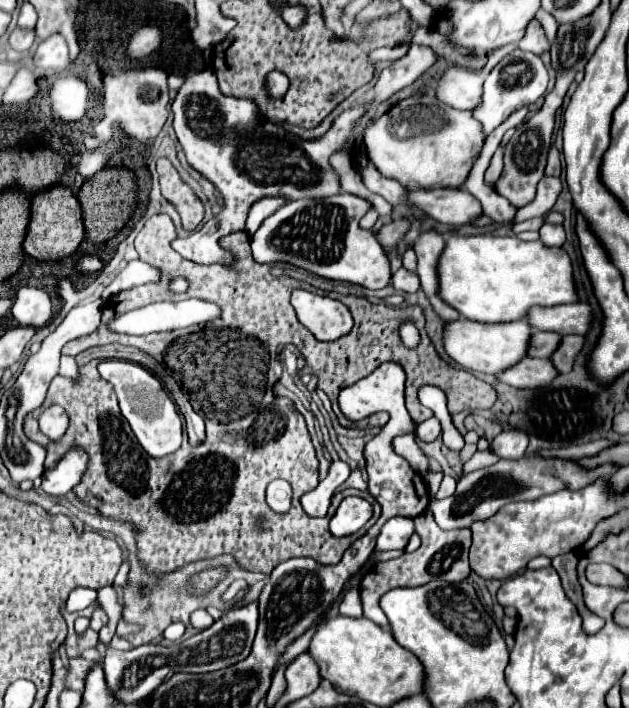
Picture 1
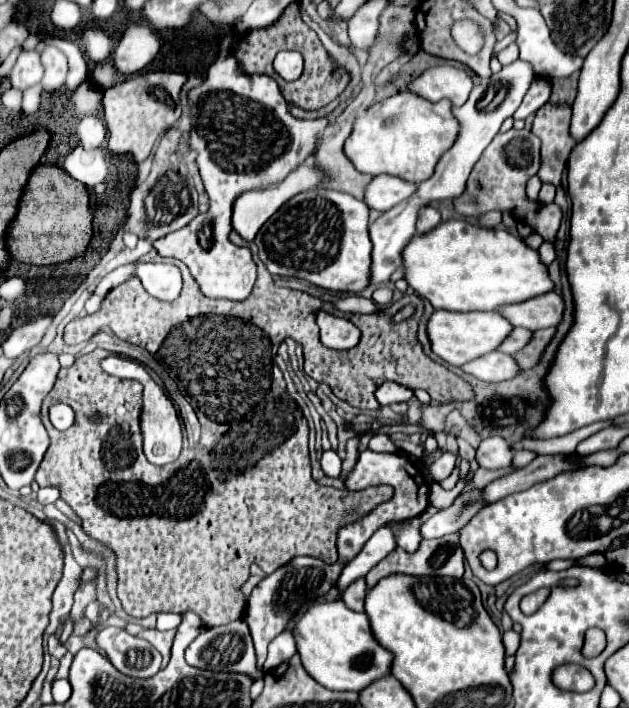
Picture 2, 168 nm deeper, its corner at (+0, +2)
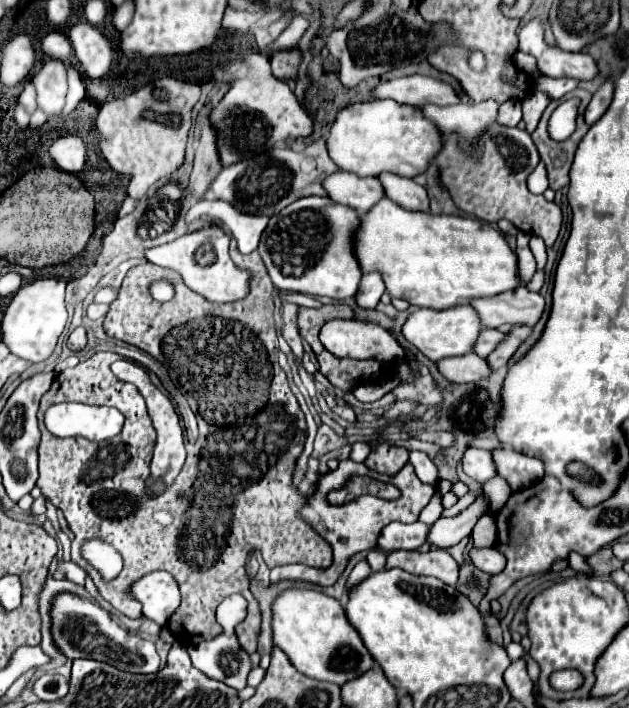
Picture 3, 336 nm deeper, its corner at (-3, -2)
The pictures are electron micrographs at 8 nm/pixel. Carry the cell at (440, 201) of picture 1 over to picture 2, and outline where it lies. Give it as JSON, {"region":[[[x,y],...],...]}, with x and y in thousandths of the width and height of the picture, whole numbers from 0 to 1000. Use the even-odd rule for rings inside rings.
{"region":[[[598,247],[582,270],[582,290],[604,301],[630,292],[661,270],[658,258],[649,258],[626,247]]]}

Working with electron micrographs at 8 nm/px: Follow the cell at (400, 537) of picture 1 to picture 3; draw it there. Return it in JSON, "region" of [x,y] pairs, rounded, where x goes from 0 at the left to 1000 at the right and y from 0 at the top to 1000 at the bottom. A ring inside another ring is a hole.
{"region":[[[593,775],[593,778],[587,778],[587,784],[583,784],[583,792],[587,792],[587,798],[590,798],[593,806],[609,804],[609,801],[612,801],[612,790],[615,790],[615,784],[612,784],[609,778],[603,778],[603,775]]]}

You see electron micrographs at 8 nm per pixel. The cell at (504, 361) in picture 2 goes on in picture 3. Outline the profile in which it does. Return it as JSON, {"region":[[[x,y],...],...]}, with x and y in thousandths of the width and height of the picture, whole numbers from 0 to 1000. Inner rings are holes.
{"region":[[[755,499],[698,507],[695,521],[717,541],[755,541],[755,535],[768,535],[781,527],[777,513]]]}

